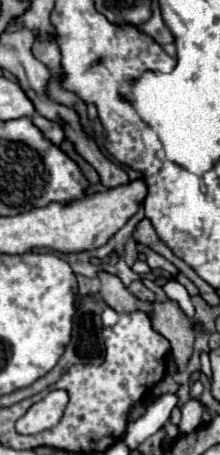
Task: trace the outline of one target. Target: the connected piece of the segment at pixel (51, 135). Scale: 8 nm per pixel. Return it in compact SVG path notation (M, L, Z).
M35 114L31 120L33 120L33 124L41 130L41 134L43 134L49 142L53 142L53 144L61 144L61 140L65 138L63 128L61 128L59 124L55 124L55 122L47 122L47 118L43 118L43 116L39 116L39 114Z

